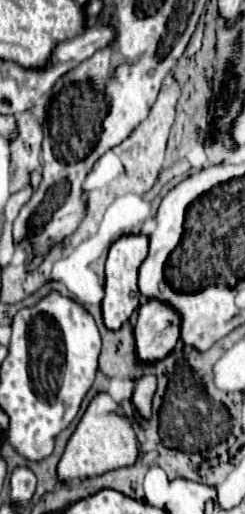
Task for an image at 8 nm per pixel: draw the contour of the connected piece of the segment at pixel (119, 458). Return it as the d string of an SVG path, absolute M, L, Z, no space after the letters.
M97 393L67 441L63 457L57 465L57 481L71 483L75 479L89 479L107 471L129 467L135 465L137 455L139 443L135 435L135 425L129 421L127 415L123 415L121 405L113 401L109 393Z

